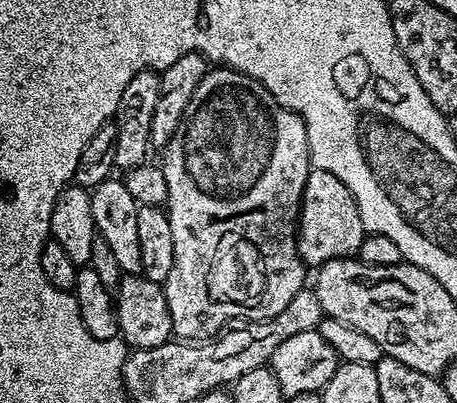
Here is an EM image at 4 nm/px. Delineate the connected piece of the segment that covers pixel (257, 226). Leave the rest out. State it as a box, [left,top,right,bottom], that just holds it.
[162,67,310,343]

